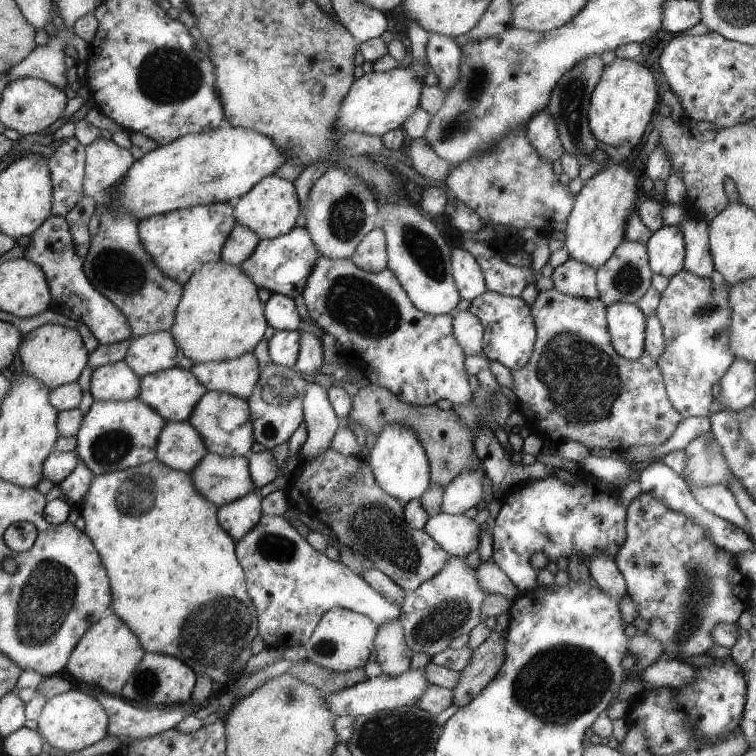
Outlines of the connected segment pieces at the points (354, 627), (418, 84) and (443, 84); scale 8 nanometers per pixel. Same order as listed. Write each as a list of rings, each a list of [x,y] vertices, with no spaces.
[[[332,608],[325,612],[323,618],[305,640],[305,660],[335,672],[345,672],[362,668],[367,662],[367,656],[373,648],[373,636],[376,636],[379,625],[371,622],[368,616],[345,608]]]
[[[409,65],[405,68],[395,67],[383,72],[370,71],[364,73],[352,84],[351,90],[345,95],[344,102],[341,103],[340,112],[337,115],[337,130],[345,132],[359,132],[359,134],[369,134],[380,137],[396,128],[403,128],[409,116],[420,106],[420,96],[424,90],[422,80],[416,76]]]
[[[428,32],[425,56],[430,70],[437,76],[439,88],[447,92],[460,79],[459,46],[453,38]]]

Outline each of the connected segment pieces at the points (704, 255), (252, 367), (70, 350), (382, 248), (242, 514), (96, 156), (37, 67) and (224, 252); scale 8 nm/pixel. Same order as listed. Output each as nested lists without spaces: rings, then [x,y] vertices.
[[[688,217],[678,225],[683,230],[686,249],[684,269],[707,280],[723,281],[723,276],[713,268],[706,222]]]
[[[253,352],[233,360],[211,361],[191,365],[189,372],[209,391],[227,392],[248,400],[259,382],[259,364]]]
[[[44,324],[24,335],[18,355],[22,372],[27,372],[29,376],[48,384],[49,388],[56,389],[79,380],[88,365],[90,352],[79,329],[73,330],[59,324]]]
[[[378,226],[372,228],[356,247],[355,254],[350,256],[357,268],[367,272],[383,271],[388,266],[387,238],[384,230]]]
[[[252,491],[232,503],[223,504],[216,512],[217,520],[221,520],[221,528],[239,540],[260,522],[260,499],[258,492]]]
[[[99,137],[99,140],[88,146],[85,195],[96,197],[121,183],[131,164],[133,156],[128,150],[115,144],[112,139]]]
[[[58,28],[57,36],[53,36],[47,44],[38,46],[23,62],[9,71],[9,82],[19,78],[35,77],[46,80],[65,90],[67,83],[67,69],[71,62],[67,58],[72,52],[86,51],[88,45],[71,28]]]
[[[236,224],[221,248],[220,261],[231,266],[241,264],[258,246],[259,241],[250,228]]]

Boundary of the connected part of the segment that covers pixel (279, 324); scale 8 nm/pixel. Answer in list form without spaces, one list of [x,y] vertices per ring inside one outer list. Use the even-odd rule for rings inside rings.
[[[271,293],[265,303],[265,320],[276,331],[292,331],[300,327],[301,318],[292,298]]]

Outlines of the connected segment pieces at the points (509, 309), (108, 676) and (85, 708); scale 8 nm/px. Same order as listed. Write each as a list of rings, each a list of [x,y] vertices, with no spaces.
[[[486,290],[470,300],[468,310],[483,326],[482,349],[487,359],[496,360],[509,370],[519,370],[529,362],[536,342],[536,326],[529,306],[520,297],[501,296]]]
[[[111,612],[81,638],[81,642],[77,644],[69,659],[67,673],[79,682],[99,686],[103,691],[119,697],[125,688],[125,683],[131,678],[132,672],[139,666],[145,653],[136,633],[117,613]]]
[[[73,689],[47,700],[36,722],[37,730],[48,744],[67,754],[85,750],[95,742],[103,740],[109,732],[110,724],[108,712],[105,712],[104,704],[101,704],[99,699],[95,700],[93,696]]]

